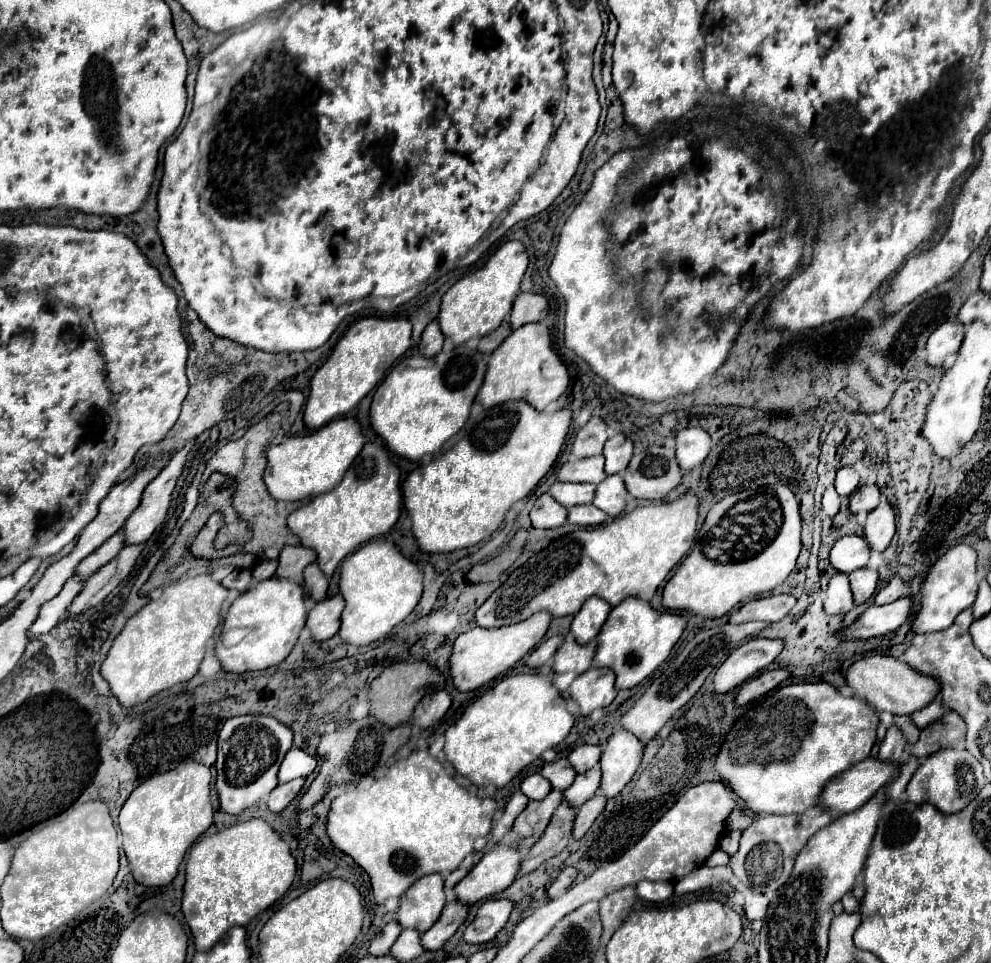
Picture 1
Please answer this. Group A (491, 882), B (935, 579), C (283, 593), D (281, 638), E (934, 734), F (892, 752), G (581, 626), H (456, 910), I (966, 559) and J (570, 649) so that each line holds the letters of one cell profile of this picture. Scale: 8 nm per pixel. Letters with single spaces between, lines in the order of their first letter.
A
B I
C D
E
F
G
H
J

